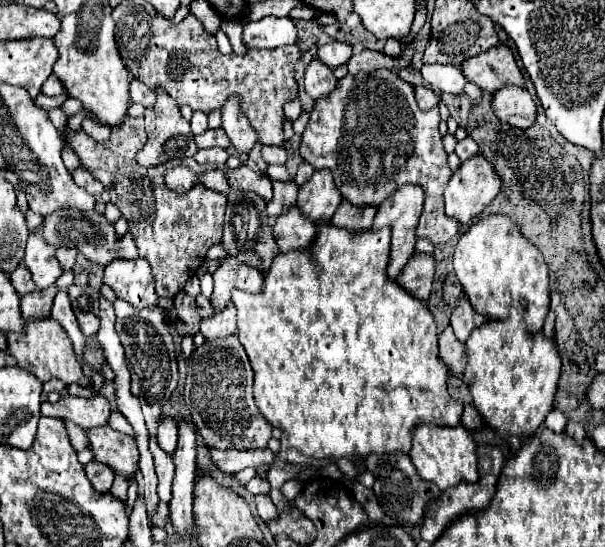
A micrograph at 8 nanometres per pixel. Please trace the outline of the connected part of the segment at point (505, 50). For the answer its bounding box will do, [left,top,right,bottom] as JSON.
[461,44,523,92]

